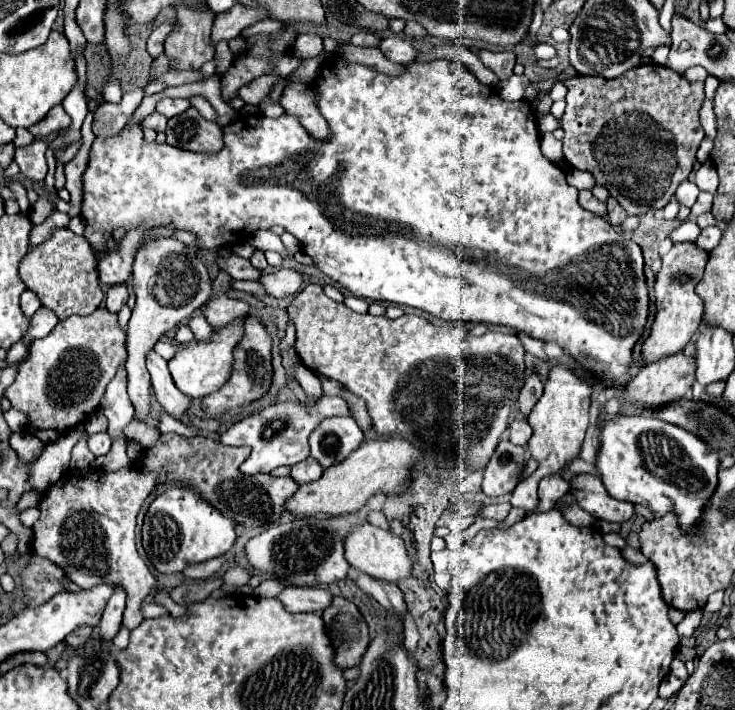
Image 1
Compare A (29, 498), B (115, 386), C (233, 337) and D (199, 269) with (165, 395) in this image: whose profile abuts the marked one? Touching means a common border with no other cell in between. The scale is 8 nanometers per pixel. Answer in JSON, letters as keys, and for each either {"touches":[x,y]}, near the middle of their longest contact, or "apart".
{"A":"apart","B":"apart","C":{"touches":[175,384]},"D":{"touches":[148,371]}}

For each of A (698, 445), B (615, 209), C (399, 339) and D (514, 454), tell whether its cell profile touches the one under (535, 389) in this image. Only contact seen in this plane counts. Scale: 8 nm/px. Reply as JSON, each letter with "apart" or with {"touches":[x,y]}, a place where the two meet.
{"A":"apart","B":"apart","C":{"touches":[522,387]},"D":"apart"}

